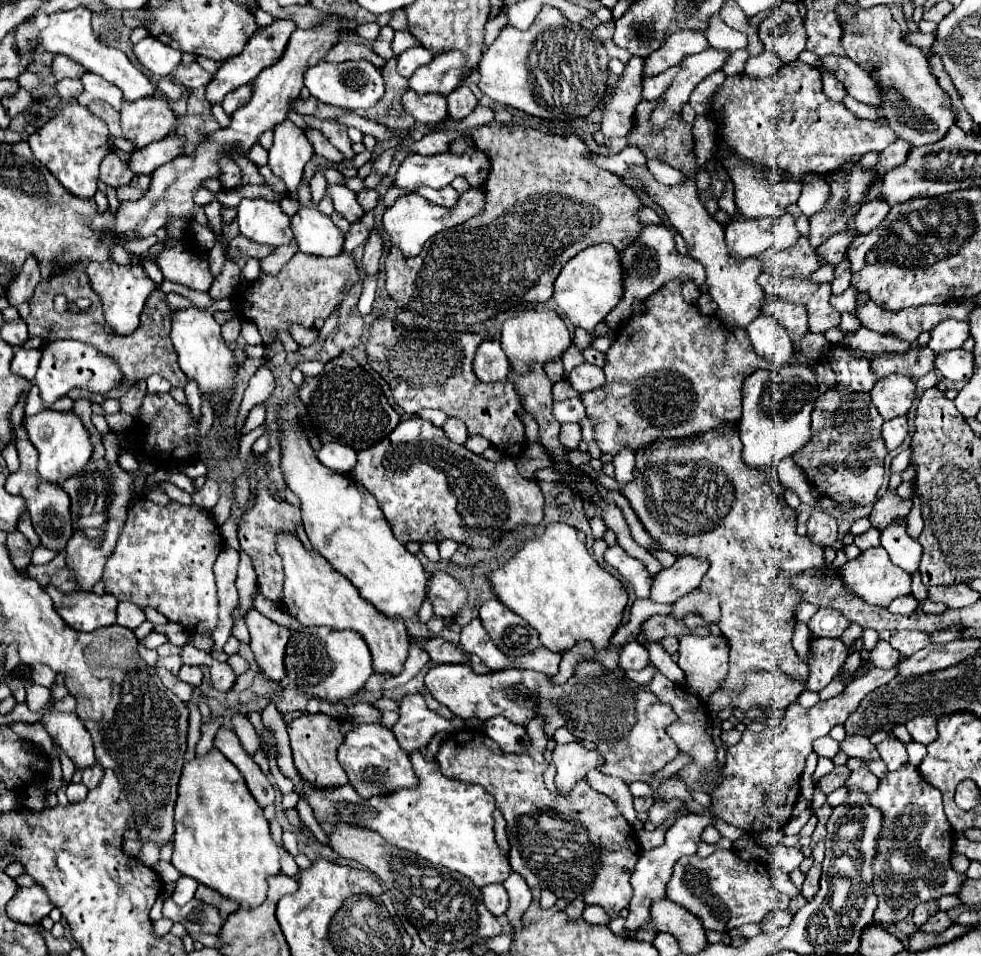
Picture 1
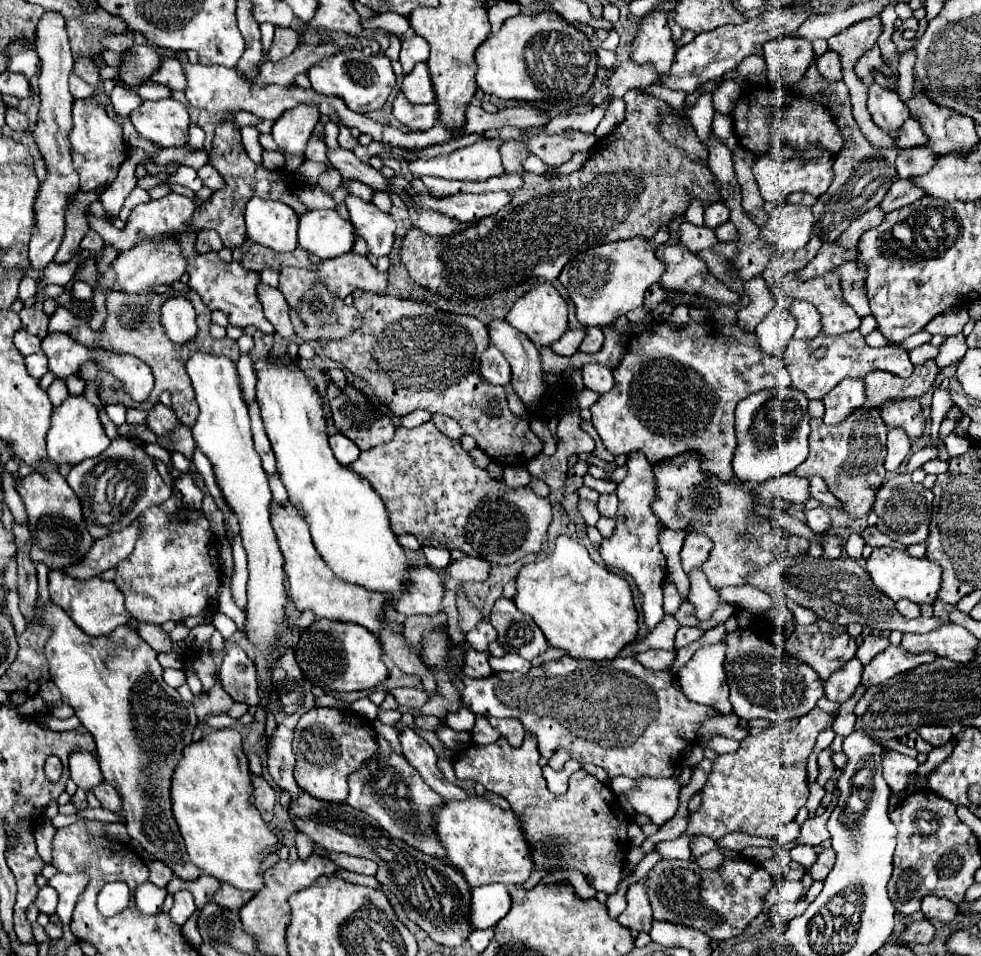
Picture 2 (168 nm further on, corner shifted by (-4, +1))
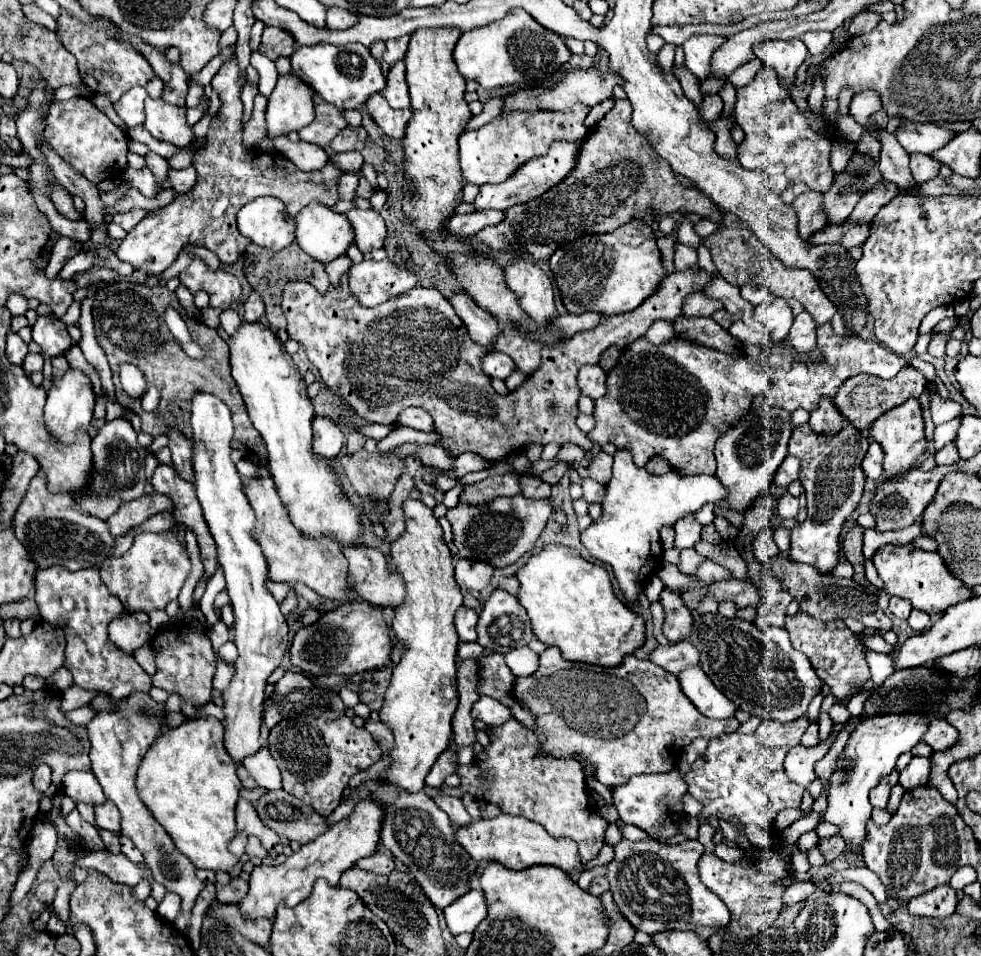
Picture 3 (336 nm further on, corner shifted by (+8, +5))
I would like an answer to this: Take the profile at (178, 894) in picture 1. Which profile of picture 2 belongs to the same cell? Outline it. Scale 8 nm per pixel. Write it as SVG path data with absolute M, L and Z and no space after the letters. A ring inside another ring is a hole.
M180 890L174 894L174 906L168 912L168 916L176 926L182 926L194 914L194 910L196 910L194 896L188 890Z

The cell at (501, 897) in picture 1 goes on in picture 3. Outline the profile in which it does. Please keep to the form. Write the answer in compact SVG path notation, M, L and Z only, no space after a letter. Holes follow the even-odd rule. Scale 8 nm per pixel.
M478 888L470 890L468 894L460 896L460 900L444 908L448 930L454 936L462 932L474 932L480 920L484 920L484 916L486 916L486 902L484 902L484 894Z

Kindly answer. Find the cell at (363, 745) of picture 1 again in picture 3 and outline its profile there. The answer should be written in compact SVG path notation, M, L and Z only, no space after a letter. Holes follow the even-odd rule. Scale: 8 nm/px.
M372 780L362 790L356 790L350 800L342 802L328 816L326 822L328 824L340 822L342 818L348 816L348 812L354 812L354 806L362 798L374 798L384 804L386 818L384 818L384 828L380 832L382 846L396 860L402 860L402 864L408 868L410 876L416 880L416 884L420 884L424 894L430 898L430 902L438 910L444 910L448 904L452 904L454 900L458 900L472 888L472 878L478 870L478 864L458 844L456 832L454 832L446 812L442 812L426 792L418 792L418 794L398 792L398 788L392 788L390 784ZM468 860L470 860L470 864L468 864Z

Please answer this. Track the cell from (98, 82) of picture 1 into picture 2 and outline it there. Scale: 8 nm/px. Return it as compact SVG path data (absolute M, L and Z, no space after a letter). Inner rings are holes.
M114 86L114 90L112 90L112 104L114 104L114 112L120 118L126 118L132 110L136 110L140 106L140 96L130 92L128 88Z

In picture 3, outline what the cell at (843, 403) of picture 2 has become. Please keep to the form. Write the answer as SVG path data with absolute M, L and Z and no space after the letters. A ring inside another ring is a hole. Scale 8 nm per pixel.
M832 398L822 400L818 410L810 412L810 428L816 434L822 436L834 436L844 428L844 416L840 416L840 412L836 412L836 406L832 404Z

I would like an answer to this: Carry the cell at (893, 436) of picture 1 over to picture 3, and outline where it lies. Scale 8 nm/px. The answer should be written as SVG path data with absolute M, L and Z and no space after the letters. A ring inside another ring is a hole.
M872 442L870 448L868 448L866 458L862 460L862 470L864 470L864 476L868 480L880 480L880 476L882 476L882 460L884 460L884 452L882 452L880 444Z

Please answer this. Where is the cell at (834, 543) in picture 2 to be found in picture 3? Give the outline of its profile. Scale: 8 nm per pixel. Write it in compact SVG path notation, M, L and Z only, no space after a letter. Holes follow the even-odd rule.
M808 424L794 428L792 438L788 442L788 454L800 460L800 482L804 486L804 494L808 500L808 516L804 522L794 526L792 544L790 544L790 560L810 564L820 574L828 574L838 564L840 552L840 532L844 520L854 512L860 502L864 490L864 472L860 468L868 450L868 440L864 432L856 432L852 424L848 424L840 434L832 438L816 436Z

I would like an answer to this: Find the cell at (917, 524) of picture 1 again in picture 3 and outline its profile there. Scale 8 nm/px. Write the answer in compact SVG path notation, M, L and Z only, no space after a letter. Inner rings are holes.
M954 443L947 444L935 455L938 465L951 465L960 460L958 450Z

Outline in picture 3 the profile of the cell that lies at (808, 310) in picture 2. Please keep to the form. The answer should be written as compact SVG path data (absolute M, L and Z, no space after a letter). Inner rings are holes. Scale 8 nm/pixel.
M802 312L794 318L794 324L790 328L790 342L796 350L812 350L816 348L816 322L808 312Z

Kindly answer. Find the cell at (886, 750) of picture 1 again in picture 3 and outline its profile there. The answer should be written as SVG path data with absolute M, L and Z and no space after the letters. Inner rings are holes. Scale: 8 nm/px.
M894 770L892 776L886 776L886 780L880 782L880 784L872 790L870 804L872 804L874 808L886 808L888 798L890 798L890 790L892 790L892 786L896 786L896 784L898 784L898 772Z

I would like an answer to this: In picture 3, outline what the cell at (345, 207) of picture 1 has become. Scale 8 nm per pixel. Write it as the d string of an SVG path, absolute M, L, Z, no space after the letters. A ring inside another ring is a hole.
M352 208L350 212L346 212L346 216L348 216L348 220L356 232L354 244L358 246L358 250L362 254L382 248L384 238L386 238L386 224L376 210Z

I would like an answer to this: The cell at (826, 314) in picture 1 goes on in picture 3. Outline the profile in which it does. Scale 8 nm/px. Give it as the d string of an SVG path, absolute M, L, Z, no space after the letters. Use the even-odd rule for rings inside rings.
M718 226L716 232L712 232L702 242L710 250L718 272L730 284L746 286L750 282L756 282L756 284L762 284L764 288L768 288L778 298L786 298L786 300L794 298L806 308L806 312L814 318L816 324L830 322L830 318L836 314L836 306L828 300L828 296L824 296L824 292L820 292L820 286L816 284L816 278L812 276L812 272L804 272L802 268L788 268L788 266L780 264L780 260L776 260L768 252L768 248L764 248L764 244L760 244L760 240L756 240L756 236L748 228Z

